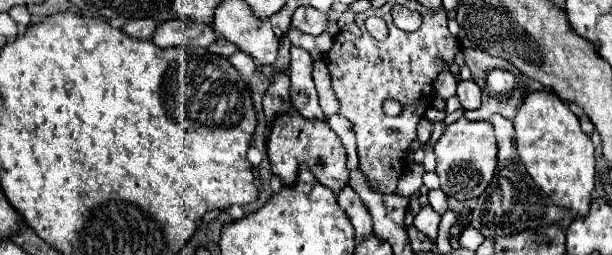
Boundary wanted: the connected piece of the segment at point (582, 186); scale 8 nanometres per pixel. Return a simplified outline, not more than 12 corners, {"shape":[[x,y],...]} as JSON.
{"shape":[[554,93],[514,119],[518,155],[554,205],[586,215],[594,145]]}

